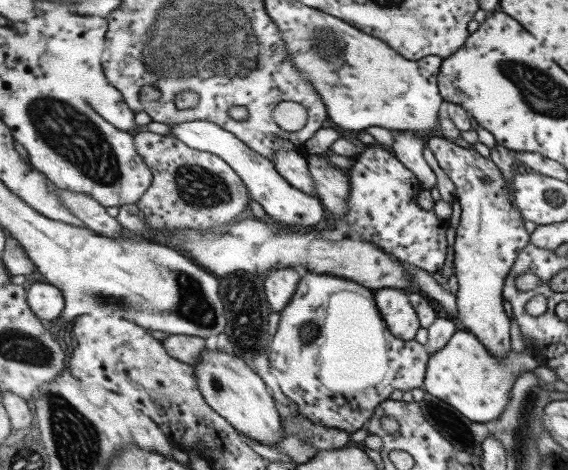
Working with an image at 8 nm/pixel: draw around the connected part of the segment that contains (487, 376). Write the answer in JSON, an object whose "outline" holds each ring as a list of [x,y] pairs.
{"outline":[[[458,330],[440,350],[429,355],[422,389],[438,400],[448,402],[468,420],[487,423],[498,418],[505,409],[518,373],[538,366],[540,359],[534,356],[530,348],[520,352],[510,349],[497,359],[470,331]]]}

